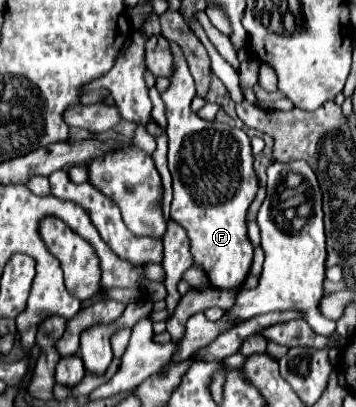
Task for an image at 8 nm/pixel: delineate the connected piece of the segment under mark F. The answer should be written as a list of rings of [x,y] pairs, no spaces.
[[[172,43],[172,51],[176,55],[176,73],[172,75],[170,89],[162,93],[162,101],[166,103],[166,115],[168,115],[168,129],[166,129],[168,143],[170,143],[168,167],[170,167],[172,183],[174,183],[170,219],[186,229],[194,265],[198,265],[206,273],[210,285],[214,289],[240,289],[250,271],[252,249],[254,249],[246,231],[246,211],[258,189],[258,179],[252,167],[254,157],[252,157],[250,139],[242,129],[218,123],[218,121],[204,121],[192,111],[190,101],[196,95],[194,79],[188,71],[182,49],[176,43]]]

